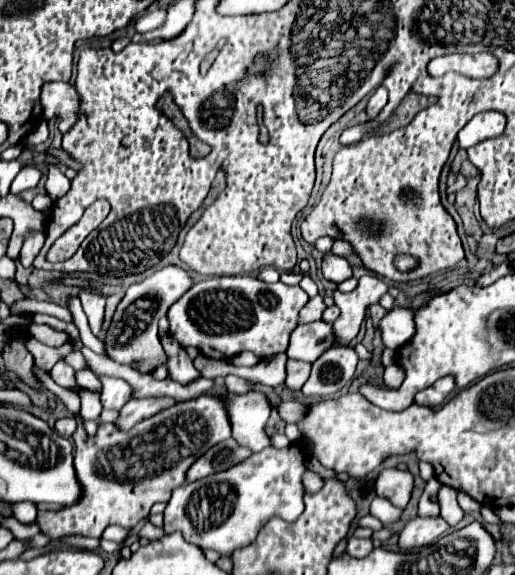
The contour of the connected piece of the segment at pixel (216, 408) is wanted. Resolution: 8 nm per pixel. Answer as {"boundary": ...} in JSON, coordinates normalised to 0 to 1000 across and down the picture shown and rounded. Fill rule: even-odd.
{"boundary":[[[390,689],[386,699],[348,699],[336,710],[274,730],[247,751],[223,744],[223,737],[196,734],[188,755],[169,762],[157,744],[161,741],[153,741],[142,758],[142,807],[150,835],[161,842],[161,870],[111,890],[72,890],[72,915],[95,939],[122,939],[146,929],[196,936],[200,922],[216,911],[262,918],[289,897],[301,873],[324,873],[332,866],[336,849],[359,838],[363,817],[394,786],[449,758],[441,717],[417,689]]]}

